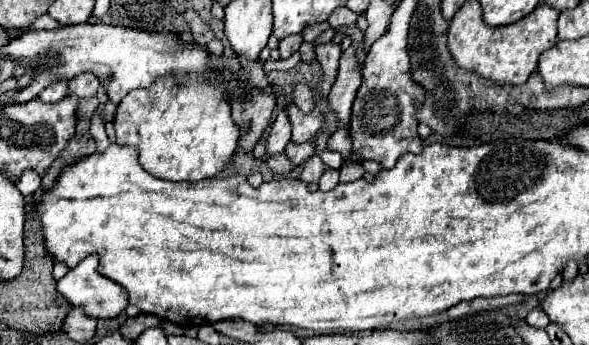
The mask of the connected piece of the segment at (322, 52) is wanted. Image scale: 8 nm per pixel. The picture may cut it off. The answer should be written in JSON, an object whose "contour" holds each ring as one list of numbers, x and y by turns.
{"contour":[[334,42,318,46,314,52,316,52,316,60,322,68,322,78,318,80,318,86,314,90,320,98,326,98,330,88,334,86,334,80,336,80,336,74,338,74,338,60,340,60,342,52,340,52,340,46,334,44]]}

